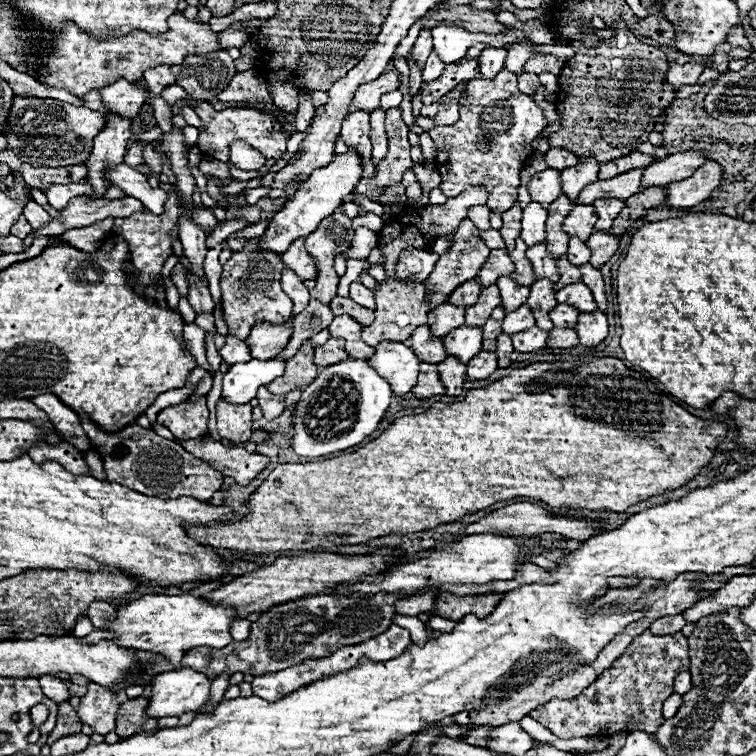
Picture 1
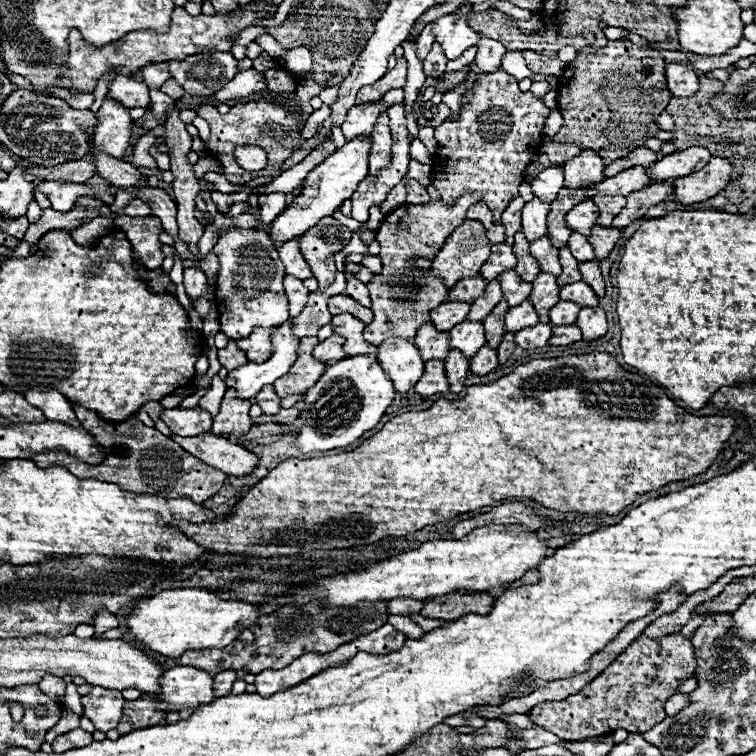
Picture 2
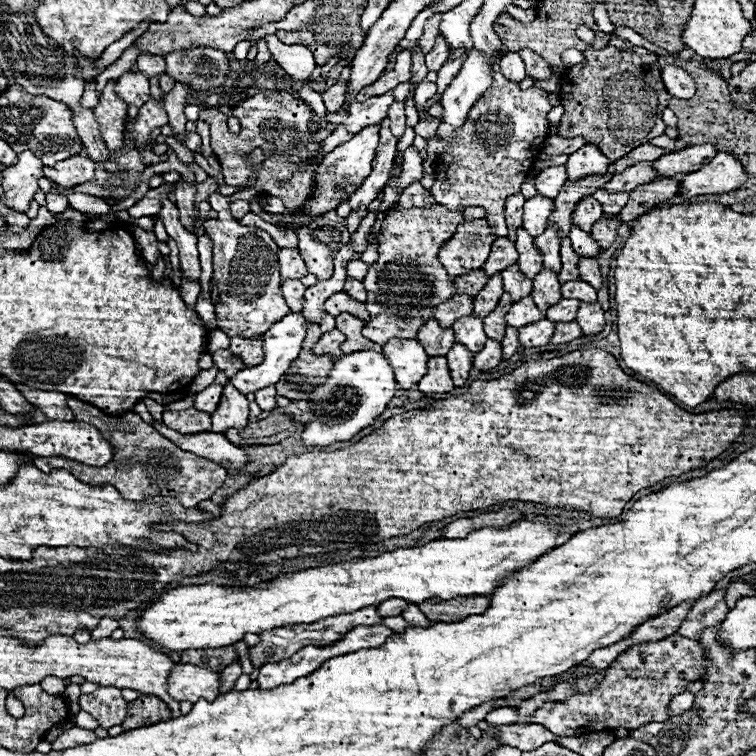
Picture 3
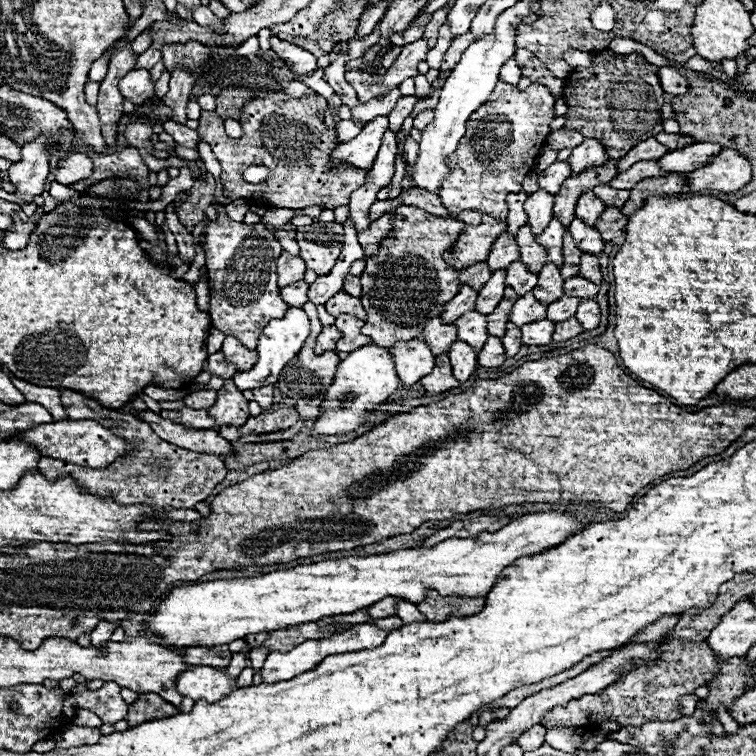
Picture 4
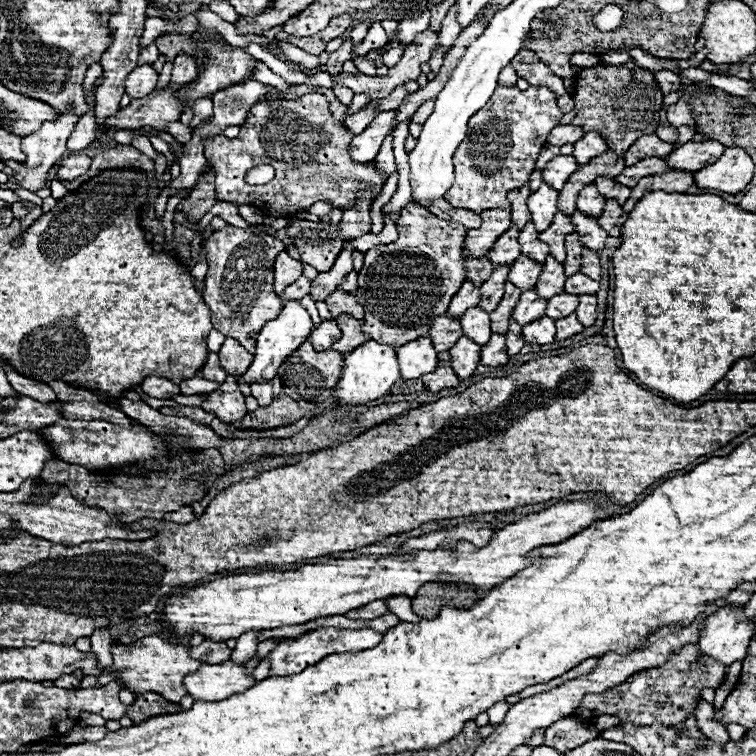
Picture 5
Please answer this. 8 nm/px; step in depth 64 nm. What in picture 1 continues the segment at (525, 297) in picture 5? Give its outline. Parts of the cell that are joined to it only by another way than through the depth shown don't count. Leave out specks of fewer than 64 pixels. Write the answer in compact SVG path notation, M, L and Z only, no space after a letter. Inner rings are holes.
M526 304L522 308L506 314L502 320L502 332L508 336L524 332L526 328L532 328L532 326L534 326L534 316Z

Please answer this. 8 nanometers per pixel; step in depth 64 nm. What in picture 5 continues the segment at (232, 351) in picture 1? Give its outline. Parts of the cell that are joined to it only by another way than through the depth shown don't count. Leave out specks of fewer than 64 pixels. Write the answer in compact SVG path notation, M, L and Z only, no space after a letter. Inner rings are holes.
M214 352L208 356L208 360L206 360L206 364L204 364L204 368L202 368L200 372L202 372L202 376L204 376L206 380L218 382L218 384L222 384L222 382L226 380L226 376L228 376L228 372L220 366L218 354L214 354Z

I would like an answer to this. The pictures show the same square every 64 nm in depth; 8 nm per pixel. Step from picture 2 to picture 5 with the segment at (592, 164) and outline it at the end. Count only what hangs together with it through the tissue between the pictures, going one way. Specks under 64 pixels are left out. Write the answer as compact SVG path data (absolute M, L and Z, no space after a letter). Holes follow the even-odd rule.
M588 132L574 144L572 156L576 160L576 166L582 166L588 164L588 160L592 160L594 156L602 156L602 152L606 152L606 140L602 140L602 136L598 136L596 132Z

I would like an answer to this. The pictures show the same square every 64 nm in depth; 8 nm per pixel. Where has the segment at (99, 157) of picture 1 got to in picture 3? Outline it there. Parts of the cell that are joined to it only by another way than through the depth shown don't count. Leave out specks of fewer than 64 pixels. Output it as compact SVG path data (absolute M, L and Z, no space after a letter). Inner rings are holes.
M114 80L106 84L100 102L94 108L94 116L100 124L100 136L110 152L124 148L128 132L128 104L114 94Z

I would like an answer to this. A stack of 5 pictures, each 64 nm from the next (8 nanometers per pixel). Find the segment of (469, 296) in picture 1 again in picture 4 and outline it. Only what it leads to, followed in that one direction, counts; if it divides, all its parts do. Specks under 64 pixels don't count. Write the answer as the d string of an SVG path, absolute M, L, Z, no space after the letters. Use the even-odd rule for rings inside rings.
M482 262L482 264L474 264L474 266L466 268L466 270L462 270L460 276L458 276L460 284L468 284L468 286L474 288L476 292L482 290L482 286L486 284L488 278L490 278L490 270L486 268L486 262Z

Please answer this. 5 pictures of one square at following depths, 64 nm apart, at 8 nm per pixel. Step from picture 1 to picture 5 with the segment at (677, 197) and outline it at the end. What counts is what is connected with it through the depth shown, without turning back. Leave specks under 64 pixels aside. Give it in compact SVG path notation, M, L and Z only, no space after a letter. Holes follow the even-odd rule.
M726 148L710 166L694 172L696 188L714 188L726 194L742 192L754 174L754 164L742 148Z

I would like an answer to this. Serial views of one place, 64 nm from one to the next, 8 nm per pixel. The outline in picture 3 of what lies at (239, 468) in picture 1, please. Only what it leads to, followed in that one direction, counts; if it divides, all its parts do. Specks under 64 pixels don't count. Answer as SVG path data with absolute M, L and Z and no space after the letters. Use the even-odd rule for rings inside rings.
M154 422L154 428L158 428L158 432L162 432L168 440L178 444L182 450L194 452L196 456L202 456L206 460L214 460L222 468L238 470L238 468L244 468L248 464L248 460L250 460L246 456L244 448L234 446L232 442L228 442L228 438L224 434L200 432L200 434L182 436L182 434L174 432L172 428L160 424L160 422Z

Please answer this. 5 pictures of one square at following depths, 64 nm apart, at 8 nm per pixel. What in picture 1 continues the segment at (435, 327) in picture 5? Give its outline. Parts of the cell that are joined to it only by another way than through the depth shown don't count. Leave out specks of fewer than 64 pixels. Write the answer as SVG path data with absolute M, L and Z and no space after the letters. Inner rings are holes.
M420 326L412 332L410 336L410 348L412 352L418 356L420 362L430 362L430 364L438 364L446 358L446 350L442 344L442 338L434 338L430 334L428 326Z

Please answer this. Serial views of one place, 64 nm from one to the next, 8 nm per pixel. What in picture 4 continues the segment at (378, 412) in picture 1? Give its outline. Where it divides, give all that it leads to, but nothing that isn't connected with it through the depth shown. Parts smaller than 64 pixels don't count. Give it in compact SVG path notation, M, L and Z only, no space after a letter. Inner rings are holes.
M370 344L350 352L344 360L340 360L336 376L328 386L328 390L322 392L324 400L320 402L320 414L314 428L310 430L310 436L322 438L322 436L340 436L340 434L354 432L356 428L368 422L368 416L372 412L380 410L380 404L388 402L390 394L394 394L398 386L400 380L392 356L388 354L388 348Z

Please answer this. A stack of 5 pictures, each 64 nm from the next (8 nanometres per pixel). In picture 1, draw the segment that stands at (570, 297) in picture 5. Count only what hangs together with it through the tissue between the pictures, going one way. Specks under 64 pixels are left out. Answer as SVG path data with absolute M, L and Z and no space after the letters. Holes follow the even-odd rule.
M558 304L554 310L550 310L550 320L556 328L574 328L578 320L578 310L570 308L568 304Z

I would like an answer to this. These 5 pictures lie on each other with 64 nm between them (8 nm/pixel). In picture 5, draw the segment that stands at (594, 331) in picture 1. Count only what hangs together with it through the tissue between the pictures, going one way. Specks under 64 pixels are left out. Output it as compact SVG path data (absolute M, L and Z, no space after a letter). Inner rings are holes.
M588 294L580 296L580 306L576 308L576 316L584 328L592 326L596 322L596 316L598 316L596 296L588 296Z

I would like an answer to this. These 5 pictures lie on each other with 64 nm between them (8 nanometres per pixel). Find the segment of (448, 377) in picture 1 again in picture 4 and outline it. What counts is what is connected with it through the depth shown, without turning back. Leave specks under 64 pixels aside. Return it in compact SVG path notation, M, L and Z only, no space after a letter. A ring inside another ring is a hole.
M456 340L448 352L450 364L452 364L452 374L458 382L466 382L470 374L476 370L476 350L464 344L462 340Z

